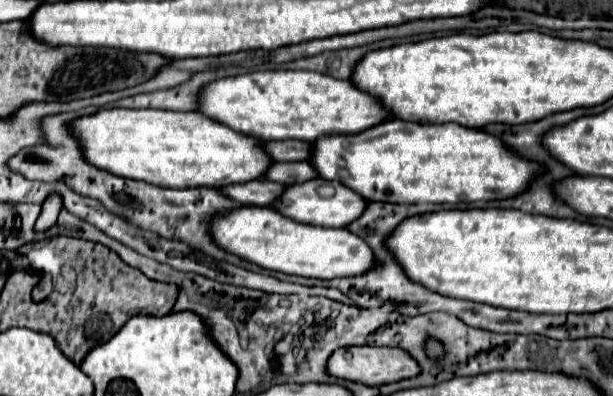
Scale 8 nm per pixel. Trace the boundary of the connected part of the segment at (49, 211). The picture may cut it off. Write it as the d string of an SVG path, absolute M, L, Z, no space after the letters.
M48 197L48 205L44 205L42 209L44 211L34 225L34 231L38 231L38 233L44 233L44 231L48 231L50 227L56 225L56 219L58 219L58 213L60 213L60 197Z

